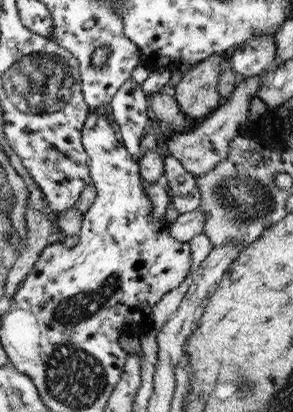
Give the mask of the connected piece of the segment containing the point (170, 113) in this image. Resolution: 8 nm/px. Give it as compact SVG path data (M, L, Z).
M151 93L145 96L147 107L150 108L151 117L166 124L175 132L183 133L197 124L198 121L187 118L184 112L175 102L175 98L165 94Z

